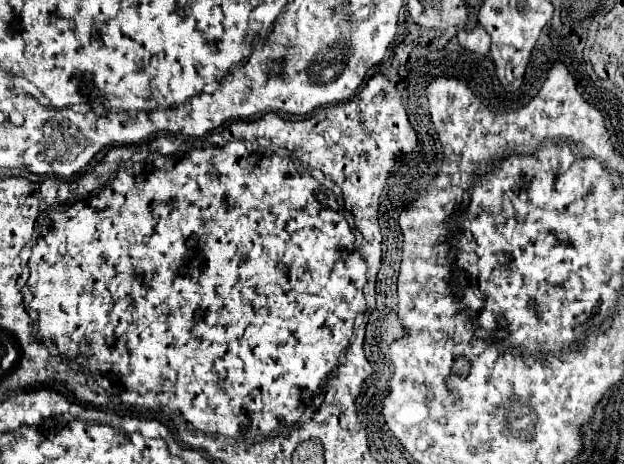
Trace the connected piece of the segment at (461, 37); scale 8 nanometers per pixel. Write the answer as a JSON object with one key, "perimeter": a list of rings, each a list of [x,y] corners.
{"perimeter":[[[475,26],[473,30],[459,30],[457,40],[467,50],[473,50],[473,52],[479,52],[479,54],[489,52],[489,34],[485,32],[483,26]]]}

